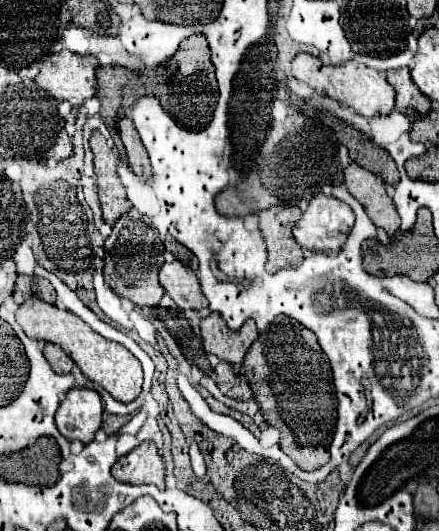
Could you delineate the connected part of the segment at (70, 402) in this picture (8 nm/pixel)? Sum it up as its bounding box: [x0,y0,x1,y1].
[55,388,103,444]

